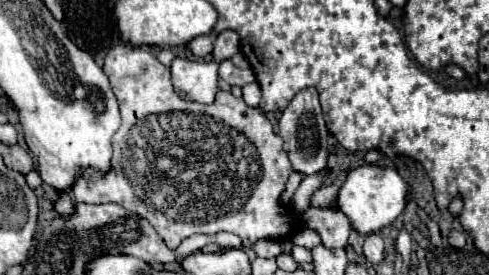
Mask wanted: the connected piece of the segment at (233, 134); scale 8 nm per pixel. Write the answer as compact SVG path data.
M117 45L113 47L107 57L105 57L105 65L103 65L105 75L109 77L111 85L113 85L113 93L119 101L119 109L121 109L121 127L119 131L113 135L113 159L111 159L111 169L109 171L95 171L91 167L85 167L79 171L77 181L73 183L73 197L79 203L117 203L141 217L145 217L155 231L159 233L159 237L165 241L165 245L169 249L179 247L179 243L195 233L203 233L203 235L215 235L221 231L231 231L235 235L241 237L243 247L251 249L259 239L291 239L301 227L303 227L303 219L295 219L291 217L291 211L287 205L283 205L281 201L281 193L285 191L285 183L289 179L289 175L293 173L293 165L289 161L289 153L283 149L283 139L275 135L273 125L269 121L269 117L265 113L261 113L261 109L257 107L249 107L243 99L237 99L231 95L231 91L219 91L215 101L211 105L203 105L203 103L195 103L195 101L185 101L181 99L175 91L173 91L173 83L171 83L171 75L169 69L157 61L155 55L151 55L149 51L141 49L141 47L131 47L131 45Z

